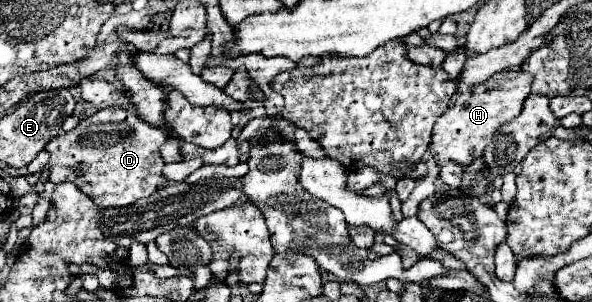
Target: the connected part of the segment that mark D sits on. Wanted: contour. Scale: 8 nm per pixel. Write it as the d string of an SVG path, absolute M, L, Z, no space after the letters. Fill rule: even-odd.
M99 110L97 114L83 118L71 132L55 136L47 142L45 150L51 154L49 180L53 184L73 182L99 208L129 206L139 198L153 194L155 188L167 182L159 174L165 164L159 156L159 146L167 138L165 134L165 130L149 126L129 110ZM77 164L83 164L83 176L75 174Z

